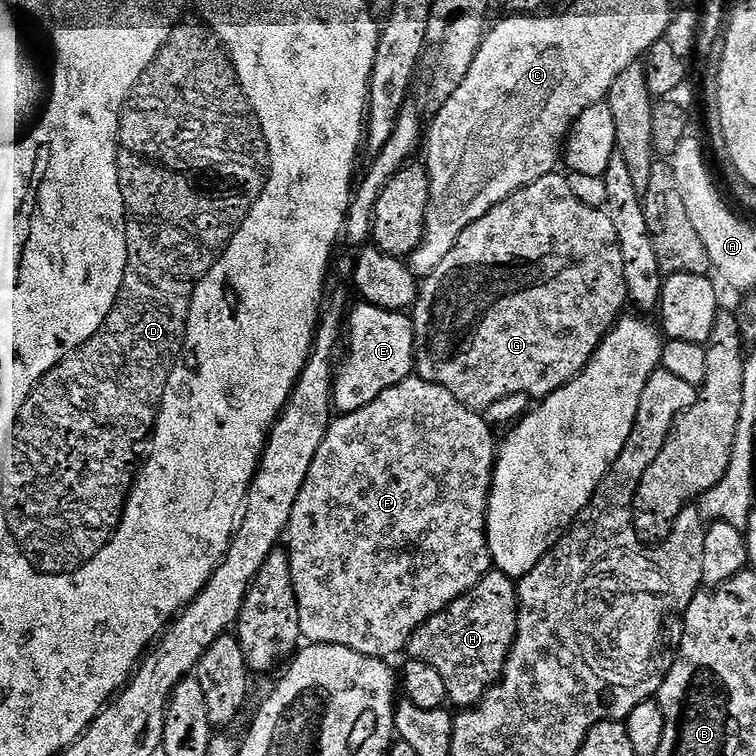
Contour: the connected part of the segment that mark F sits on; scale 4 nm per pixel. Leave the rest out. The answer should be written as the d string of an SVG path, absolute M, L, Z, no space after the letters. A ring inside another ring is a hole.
M413 374L407 376L402 382L398 382L398 386L390 386L390 390L382 390L382 394L378 394L378 398L374 398L374 402L370 402L370 406L362 406L362 410L346 412L337 415L333 419L328 426L326 438L322 438L322 446L318 446L318 454L314 454L314 462L310 462L310 470L306 474L306 482L298 494L298 502L294 502L294 510L290 514L290 522L286 533L286 551L290 558L290 570L292 571L292 581L296 591L296 616L300 619L300 634L305 641L314 644L337 644L343 648L357 651L358 654L391 658L390 656L394 655L395 652L400 652L407 646L408 639L411 638L412 631L415 628L422 627L431 616L436 616L439 612L441 615L458 597L466 595L493 567L492 555L488 553L488 534L486 529L488 527L488 495L492 489L492 471L496 465L498 436L496 440L491 426L483 420L484 418L481 413L475 412L472 408L467 408L462 402L458 402L458 398L454 398L454 394L450 394L450 390L446 390L435 380L421 380L419 375Z

